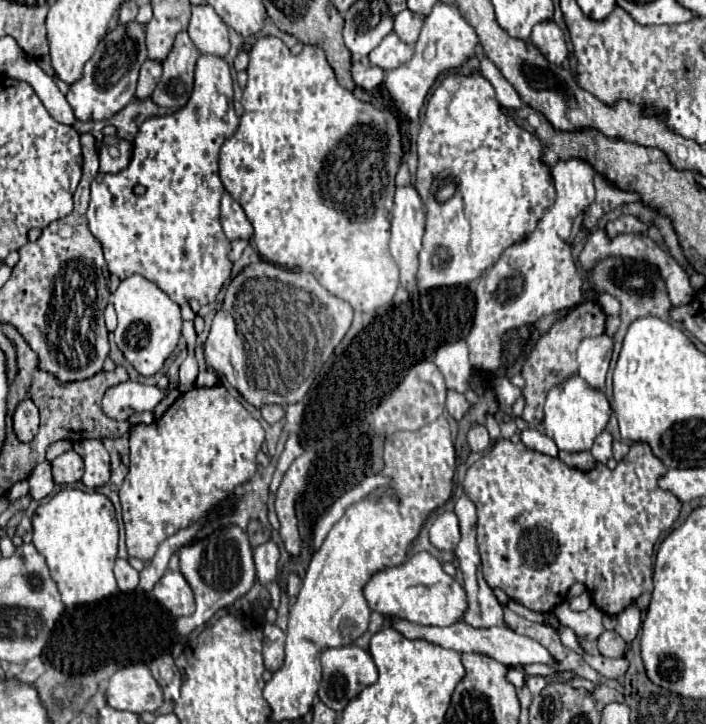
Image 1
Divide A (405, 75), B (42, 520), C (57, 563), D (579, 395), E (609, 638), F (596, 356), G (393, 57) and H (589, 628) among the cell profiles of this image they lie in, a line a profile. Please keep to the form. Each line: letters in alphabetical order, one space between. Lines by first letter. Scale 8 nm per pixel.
A
B C
D
E
F
G
H

